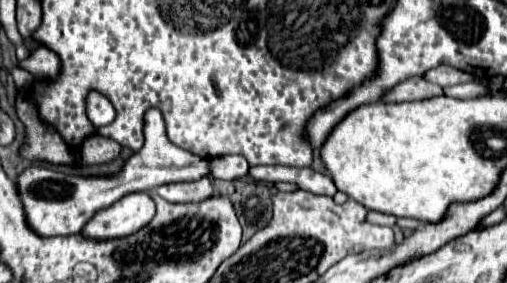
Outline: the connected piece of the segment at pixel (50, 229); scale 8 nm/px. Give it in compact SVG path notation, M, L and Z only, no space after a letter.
M150 108L144 114L144 138L146 140L144 140L142 150L132 154L128 162L124 164L122 172L112 178L68 176L68 174L62 174L50 168L38 168L38 166L30 166L22 170L22 174L18 176L16 188L18 188L20 202L24 206L26 224L38 236L78 234L94 212L114 204L126 194L146 192L166 182L192 182L192 180L200 180L210 174L210 160L200 158L192 152L180 150L168 140L162 112L158 108Z

